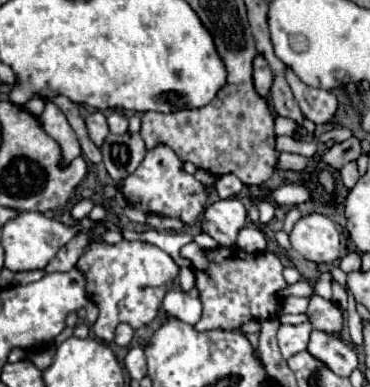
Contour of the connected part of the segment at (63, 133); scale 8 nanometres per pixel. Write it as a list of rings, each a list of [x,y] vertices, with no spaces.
[[[50,101],[46,103],[46,109],[40,115],[40,125],[62,149],[60,167],[66,167],[72,159],[82,155],[76,133],[72,131],[72,127],[68,125],[68,121],[64,119],[64,115],[58,111],[58,107],[54,103],[50,103]]]

